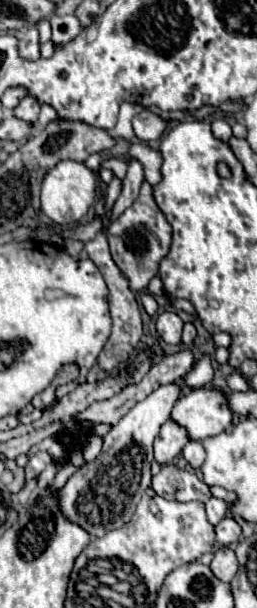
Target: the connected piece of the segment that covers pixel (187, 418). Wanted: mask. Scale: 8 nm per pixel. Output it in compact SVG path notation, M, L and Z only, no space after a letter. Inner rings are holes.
M198 388L182 396L172 410L172 420L186 428L196 442L224 432L232 424L232 412L222 390Z

